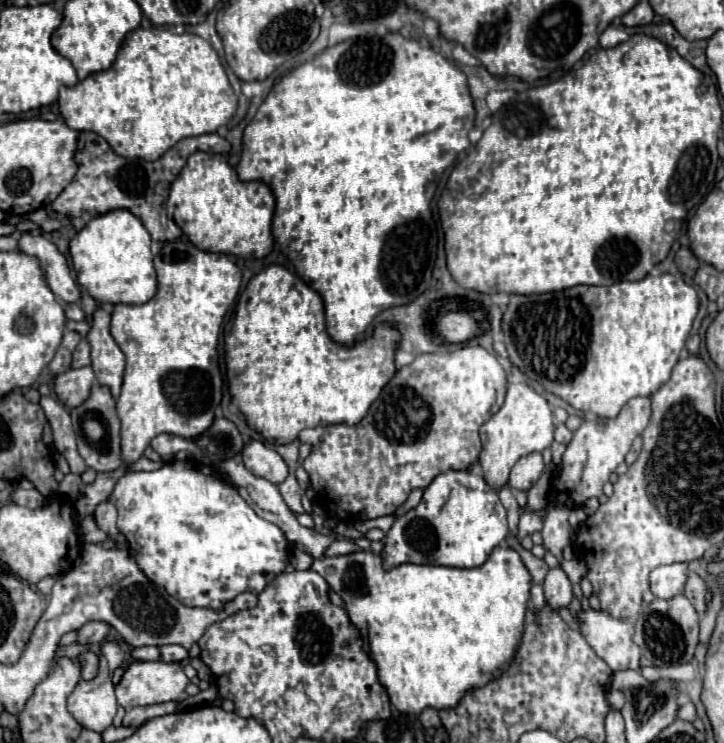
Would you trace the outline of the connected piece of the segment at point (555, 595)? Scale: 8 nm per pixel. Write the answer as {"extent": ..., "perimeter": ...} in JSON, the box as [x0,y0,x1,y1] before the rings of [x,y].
{"extent":[543,565,573,609],"perimeter":[[[561,565],[549,569],[549,573],[543,581],[543,587],[545,587],[545,601],[549,607],[559,609],[559,607],[569,605],[573,591],[571,591],[571,581],[569,581],[567,573],[561,569]]]}

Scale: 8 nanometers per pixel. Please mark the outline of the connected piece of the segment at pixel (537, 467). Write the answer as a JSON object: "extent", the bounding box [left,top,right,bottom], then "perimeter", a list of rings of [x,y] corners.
{"extent":[509,453,545,491],"perimeter":[[[529,453],[525,457],[521,457],[515,467],[511,469],[511,475],[509,475],[509,487],[511,489],[521,489],[521,491],[527,491],[533,487],[533,483],[539,479],[539,475],[543,473],[545,465],[543,465],[543,459],[541,459],[541,453]]]}

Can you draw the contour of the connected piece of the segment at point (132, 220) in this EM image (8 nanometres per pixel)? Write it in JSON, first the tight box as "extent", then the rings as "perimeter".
{"extent":[69,209,157,303],"perimeter":[[[125,209],[91,219],[75,233],[69,251],[79,285],[99,303],[147,303],[157,293],[151,235],[141,221]]]}

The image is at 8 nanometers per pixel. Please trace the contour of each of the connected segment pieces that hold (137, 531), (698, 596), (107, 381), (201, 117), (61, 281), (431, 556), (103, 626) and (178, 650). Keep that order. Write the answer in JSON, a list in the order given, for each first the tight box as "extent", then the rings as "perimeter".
[{"extent":[113,461,291,609],"perimeter":[[[171,461],[171,463],[163,463],[163,467],[155,469],[155,471],[139,471],[139,473],[125,473],[113,489],[113,505],[119,511],[119,519],[117,519],[117,527],[121,533],[125,533],[127,541],[129,541],[129,553],[131,557],[137,561],[137,565],[141,567],[141,571],[157,585],[165,587],[165,591],[179,599],[181,603],[185,603],[187,607],[209,607],[209,609],[221,609],[225,607],[225,603],[233,601],[239,593],[243,591],[251,591],[251,593],[261,593],[277,575],[281,575],[285,571],[285,565],[289,561],[289,553],[291,553],[291,543],[285,539],[285,533],[275,525],[265,521],[263,517],[259,517],[247,503],[245,499],[241,499],[241,495],[237,493],[235,487],[227,485],[221,477],[215,475],[215,471],[203,463],[197,461]]]},{"extent":[683,571,707,615],"perimeter":[[[693,571],[687,573],[687,583],[685,583],[683,595],[695,605],[695,609],[699,611],[699,615],[703,615],[707,611],[707,605],[705,605],[707,585],[705,585],[705,581],[697,573],[693,573]]]},{"extent":[87,309,125,399],"perimeter":[[[97,309],[87,339],[91,343],[91,367],[95,371],[97,383],[105,385],[113,399],[117,399],[123,383],[125,355],[109,331],[109,319],[111,317],[105,309]]]},{"extent":[59,29,237,161],"perimeter":[[[135,29],[131,31],[111,69],[89,75],[75,87],[63,87],[59,93],[59,111],[73,131],[93,131],[101,135],[117,155],[129,159],[153,161],[159,159],[169,147],[185,137],[215,133],[221,125],[229,123],[237,109],[237,97],[229,85],[227,73],[219,61],[217,51],[209,41],[191,33],[171,33],[165,29]]]},{"extent":[19,233,81,305],"perimeter":[[[25,233],[19,241],[19,249],[25,255],[35,255],[41,259],[47,285],[61,303],[69,305],[81,299],[81,291],[69,273],[65,257],[59,253],[59,249],[49,239],[45,239],[43,235]]]},{"extent":[383,471,507,569],"perimeter":[[[447,471],[433,479],[433,483],[425,489],[421,503],[397,517],[393,527],[385,535],[383,549],[383,565],[385,569],[403,565],[403,563],[419,563],[419,565],[447,565],[447,567],[479,567],[487,561],[489,553],[501,545],[507,537],[507,511],[499,501],[497,491],[483,479],[483,475],[471,471]]]},{"extent":[77,621,111,645],"perimeter":[[[91,621],[87,625],[83,625],[79,631],[77,631],[77,643],[81,645],[91,645],[91,643],[101,643],[107,633],[111,631],[111,627],[107,623],[101,623],[101,621]]]},{"extent":[159,645,187,663],"perimeter":[[[163,645],[159,647],[161,651],[161,661],[165,663],[179,663],[179,661],[185,661],[187,659],[187,649],[183,649],[181,645]]]}]

